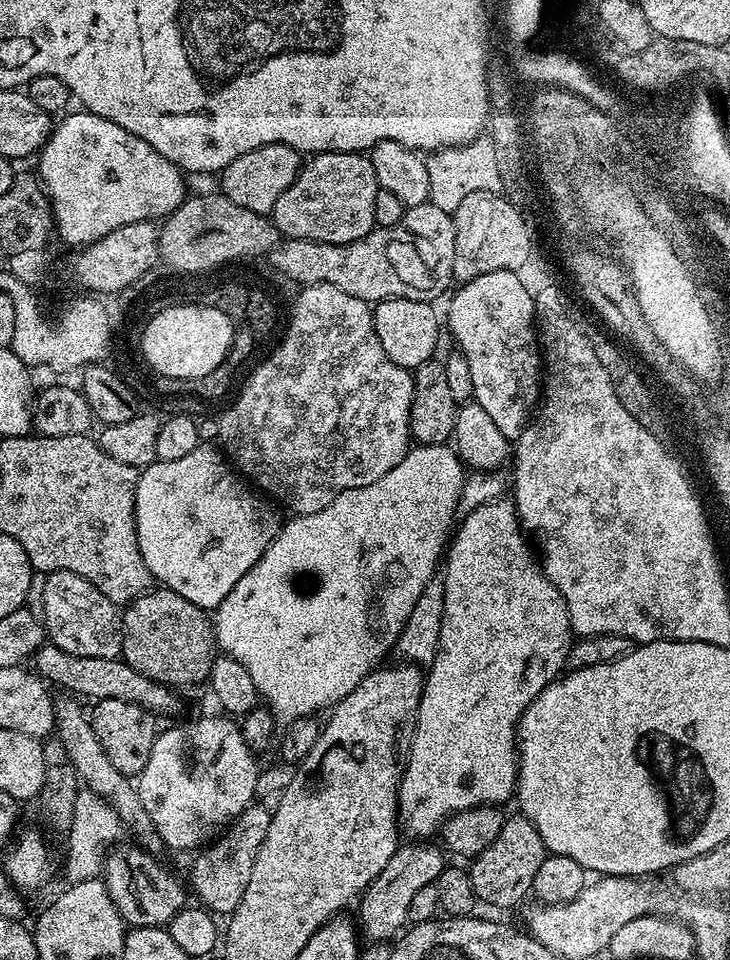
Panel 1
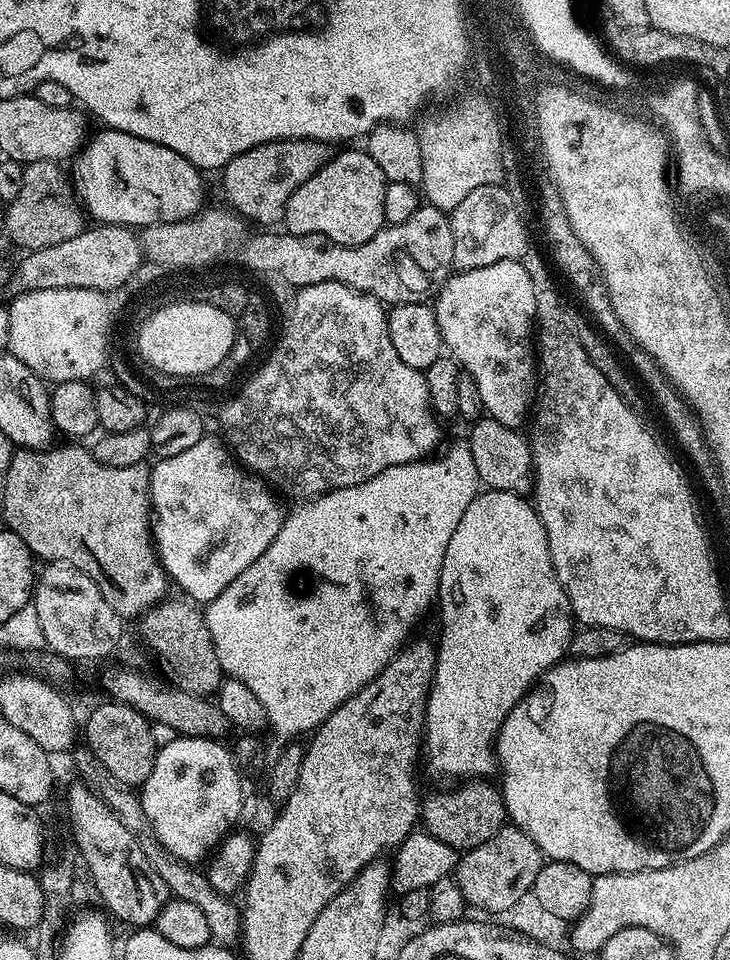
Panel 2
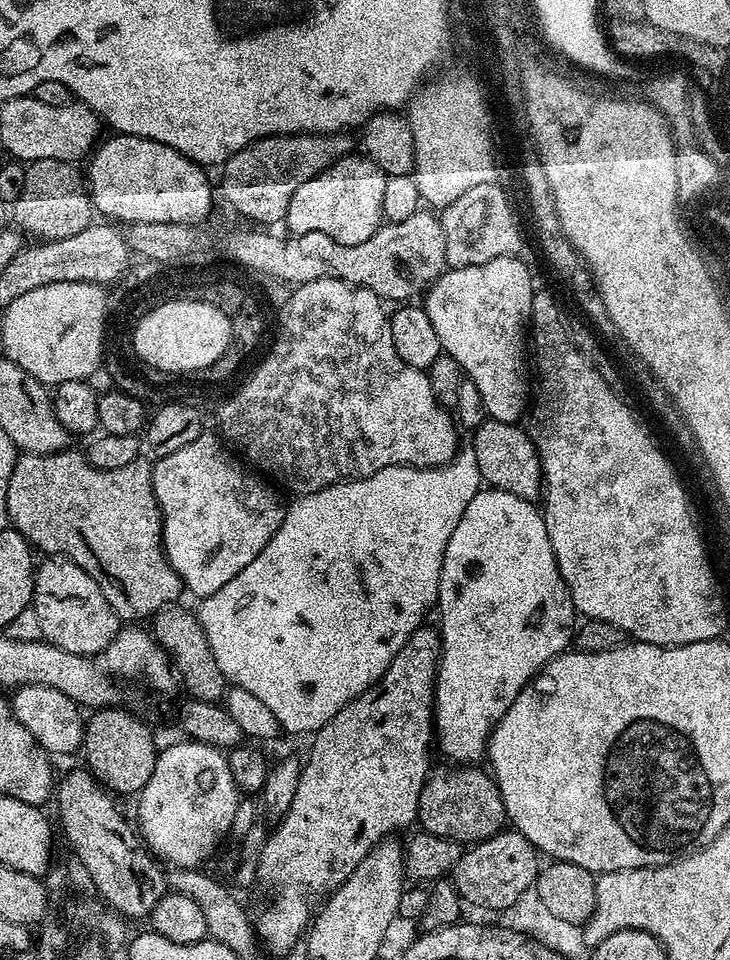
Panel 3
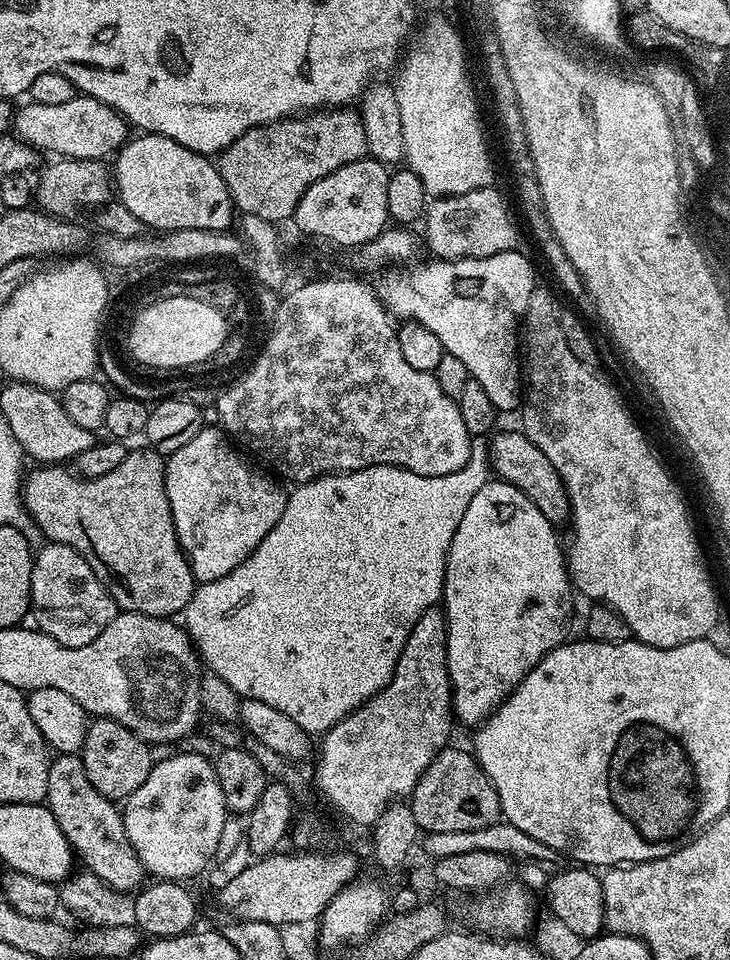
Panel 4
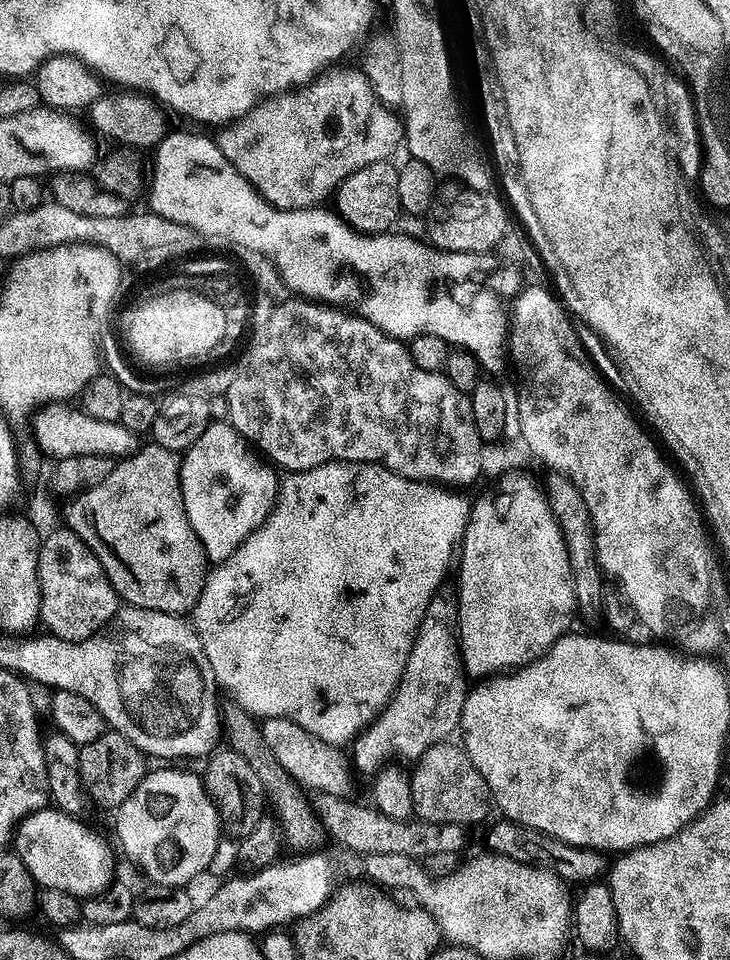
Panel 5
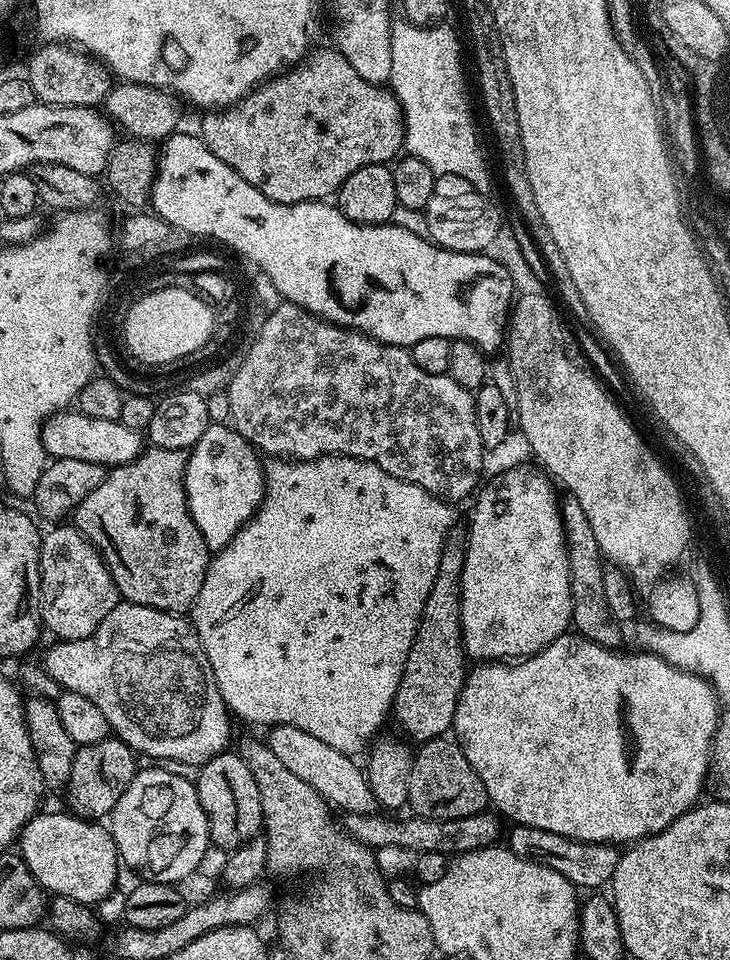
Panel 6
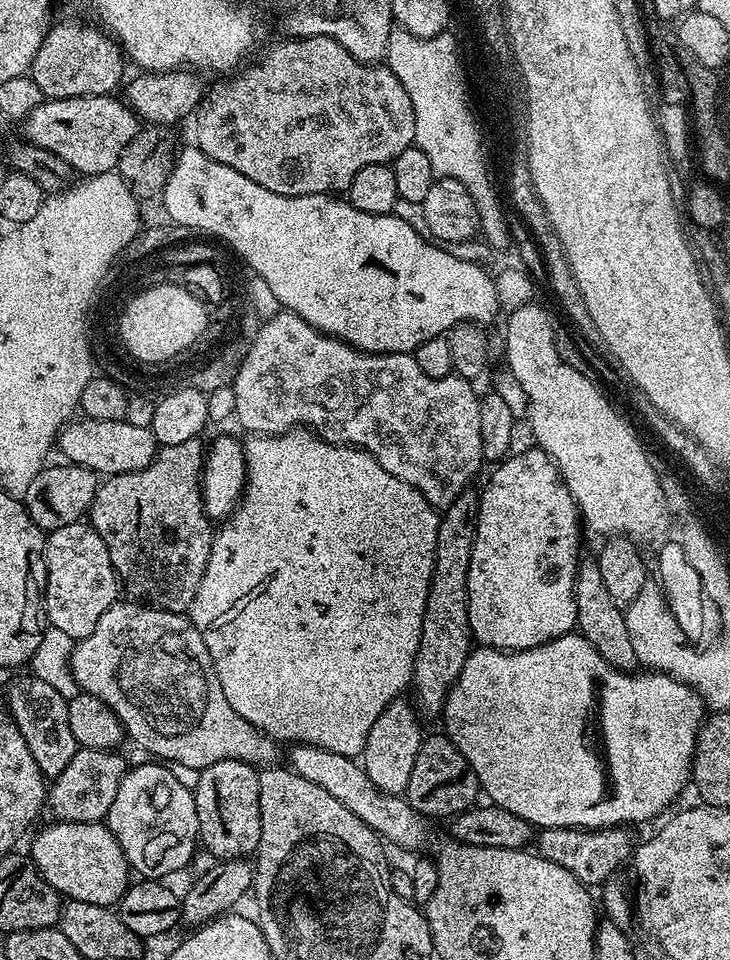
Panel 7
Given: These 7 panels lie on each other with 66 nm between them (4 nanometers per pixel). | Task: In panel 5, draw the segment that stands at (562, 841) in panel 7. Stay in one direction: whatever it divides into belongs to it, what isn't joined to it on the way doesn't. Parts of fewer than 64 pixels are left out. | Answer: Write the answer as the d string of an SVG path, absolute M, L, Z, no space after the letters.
M500 818L497 824L491 824L487 825L488 833L484 836L485 842L488 843L487 851L491 855L514 858L514 862L522 862L535 868L545 868L565 882L573 880L576 886L599 881L605 875L605 857L592 848L575 848L566 842L556 840L552 836L547 836L538 830L528 828L525 824L517 824L515 820L507 818Z

